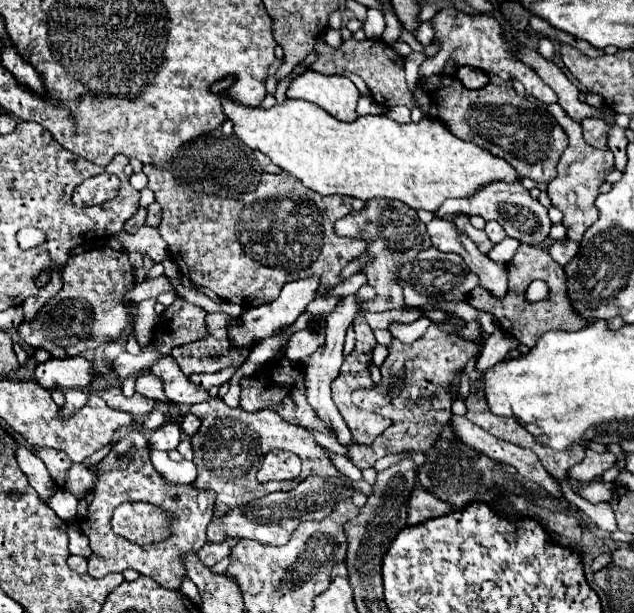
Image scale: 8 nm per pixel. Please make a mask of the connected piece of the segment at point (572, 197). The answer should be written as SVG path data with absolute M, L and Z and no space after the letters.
M548 105L548 111L568 135L568 147L560 157L558 175L548 183L548 197L552 199L552 205L564 213L564 227L568 229L568 239L580 243L584 231L588 231L588 225L596 223L596 217L600 217L594 201L598 197L598 187L604 183L604 177L614 169L614 157L610 149L602 151L590 147L582 137L580 123L572 121L560 105Z

